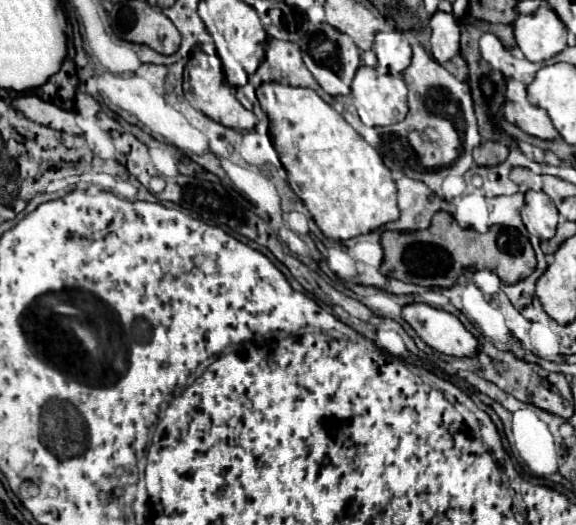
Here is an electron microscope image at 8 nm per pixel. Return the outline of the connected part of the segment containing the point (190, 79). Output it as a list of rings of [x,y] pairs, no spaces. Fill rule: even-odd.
[[[195,51],[191,55],[191,59],[185,65],[183,91],[185,91],[187,101],[195,109],[203,111],[209,119],[213,119],[213,121],[217,121],[217,123],[221,123],[225,127],[231,127],[231,129],[237,129],[237,131],[249,131],[249,129],[253,129],[257,125],[257,117],[251,111],[247,111],[235,99],[235,95],[231,93],[231,87],[225,81],[225,75],[223,75],[221,59],[217,55],[207,55],[205,51]]]

